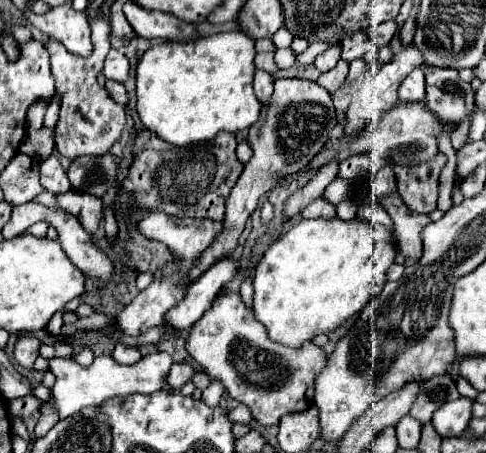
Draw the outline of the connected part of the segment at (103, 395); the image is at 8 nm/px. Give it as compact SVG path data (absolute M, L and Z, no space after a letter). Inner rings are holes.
M157 351L157 353L149 353L141 357L137 363L121 365L121 363L115 363L111 355L99 355L93 359L89 367L81 367L69 357L51 357L47 361L49 361L49 371L55 375L55 385L51 387L51 401L53 401L53 407L57 409L59 419L65 419L83 407L99 405L111 397L121 397L129 393L151 395L155 391L161 391L163 381L169 375L173 357L169 353Z

